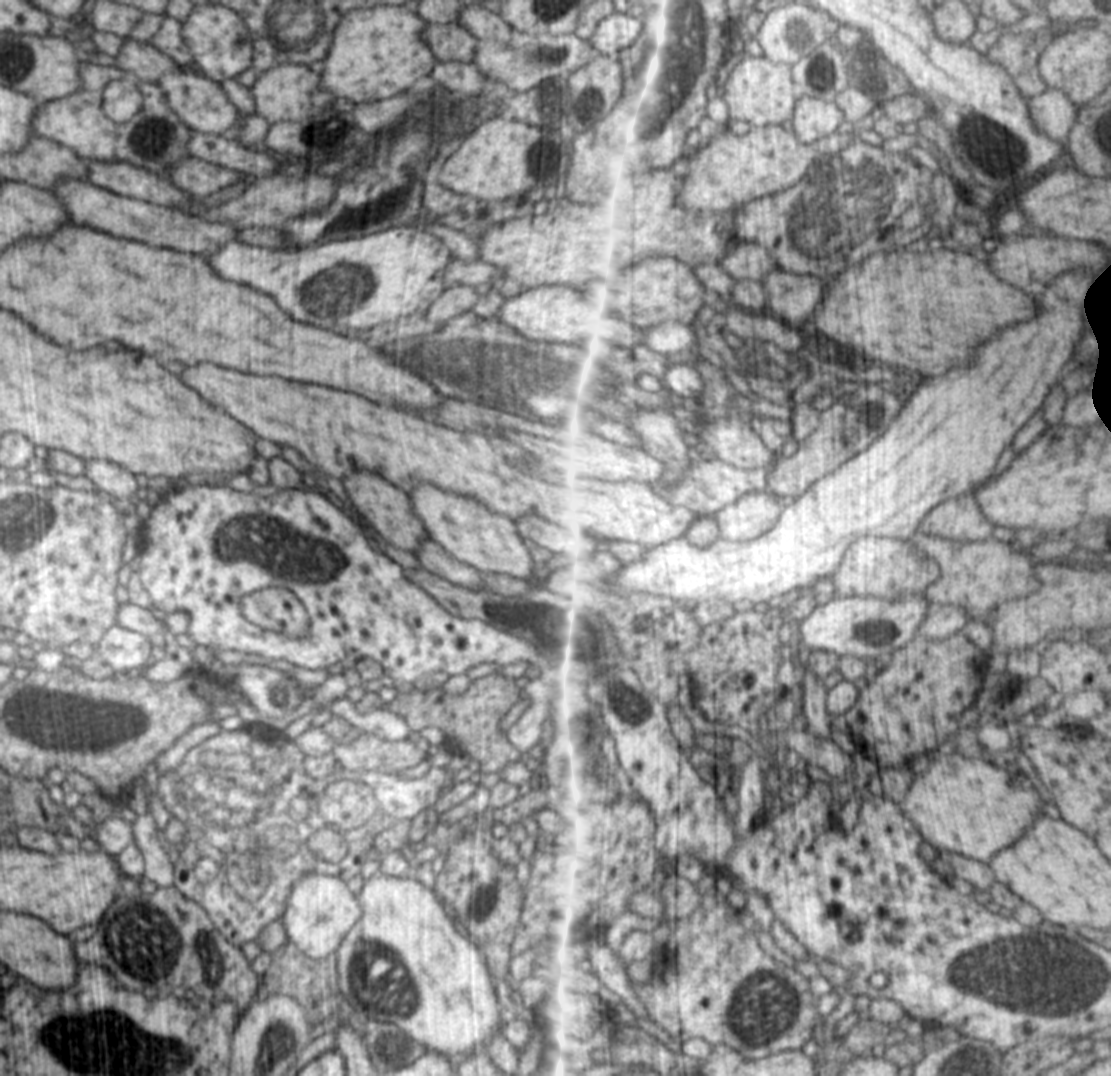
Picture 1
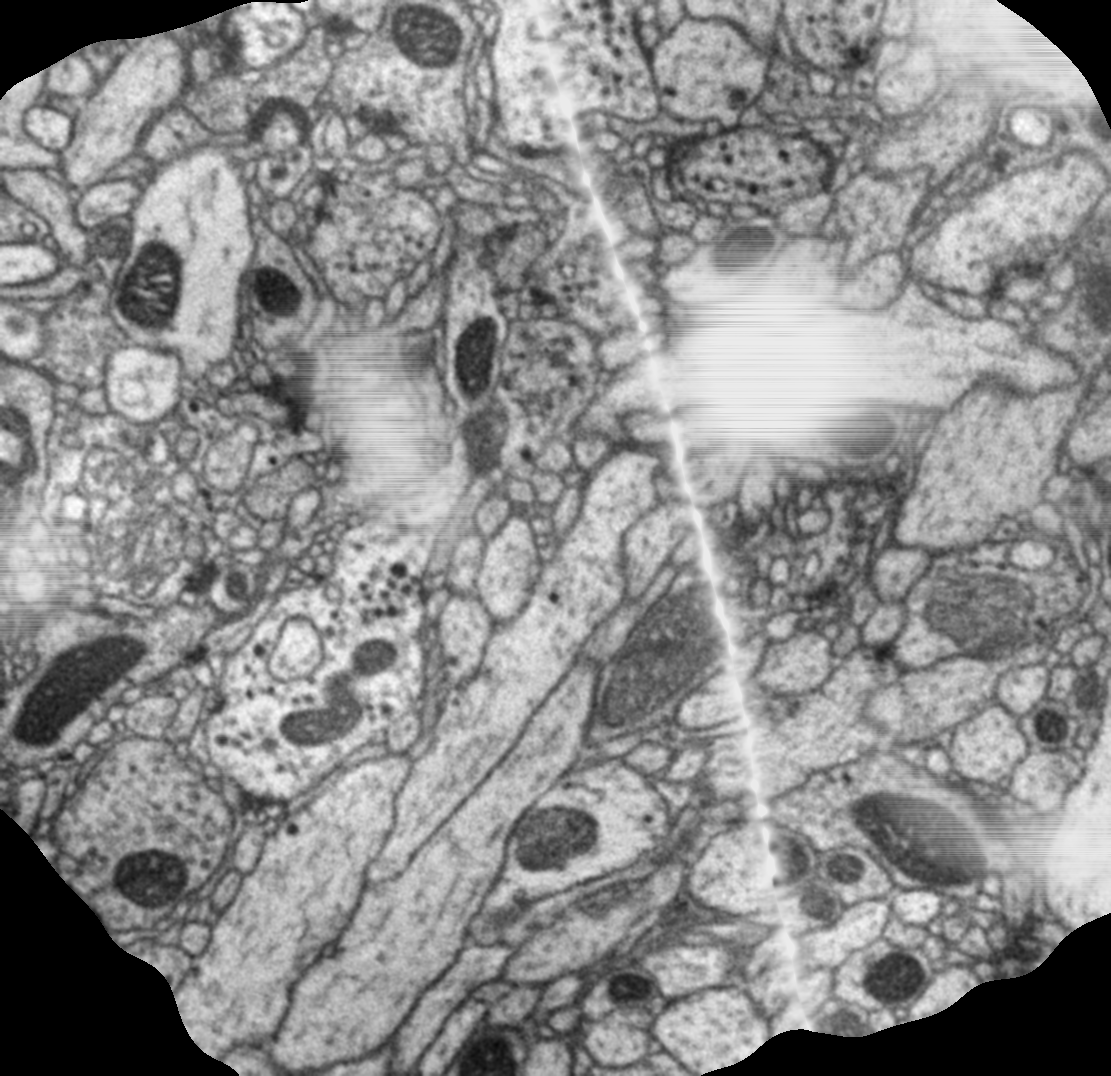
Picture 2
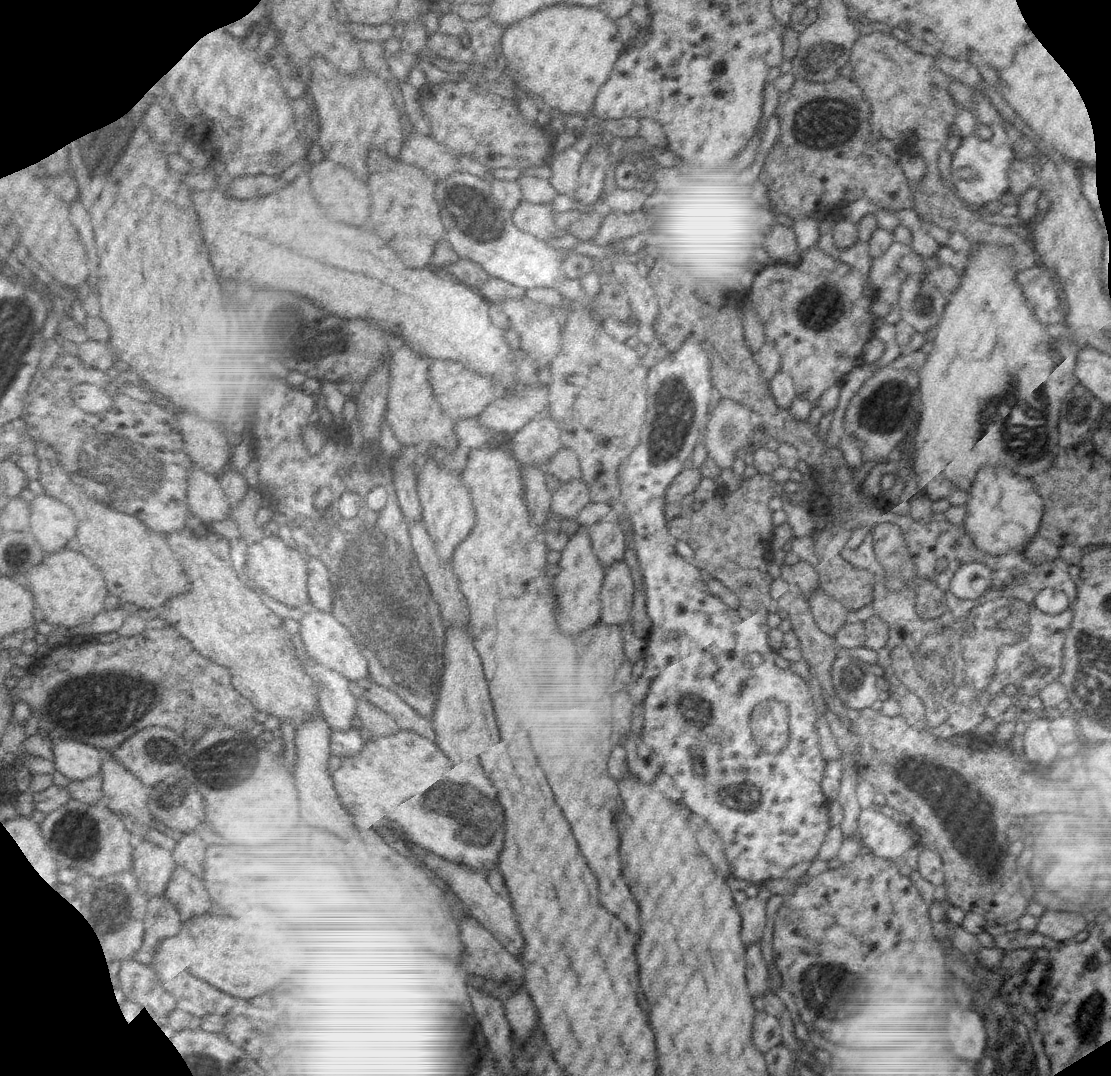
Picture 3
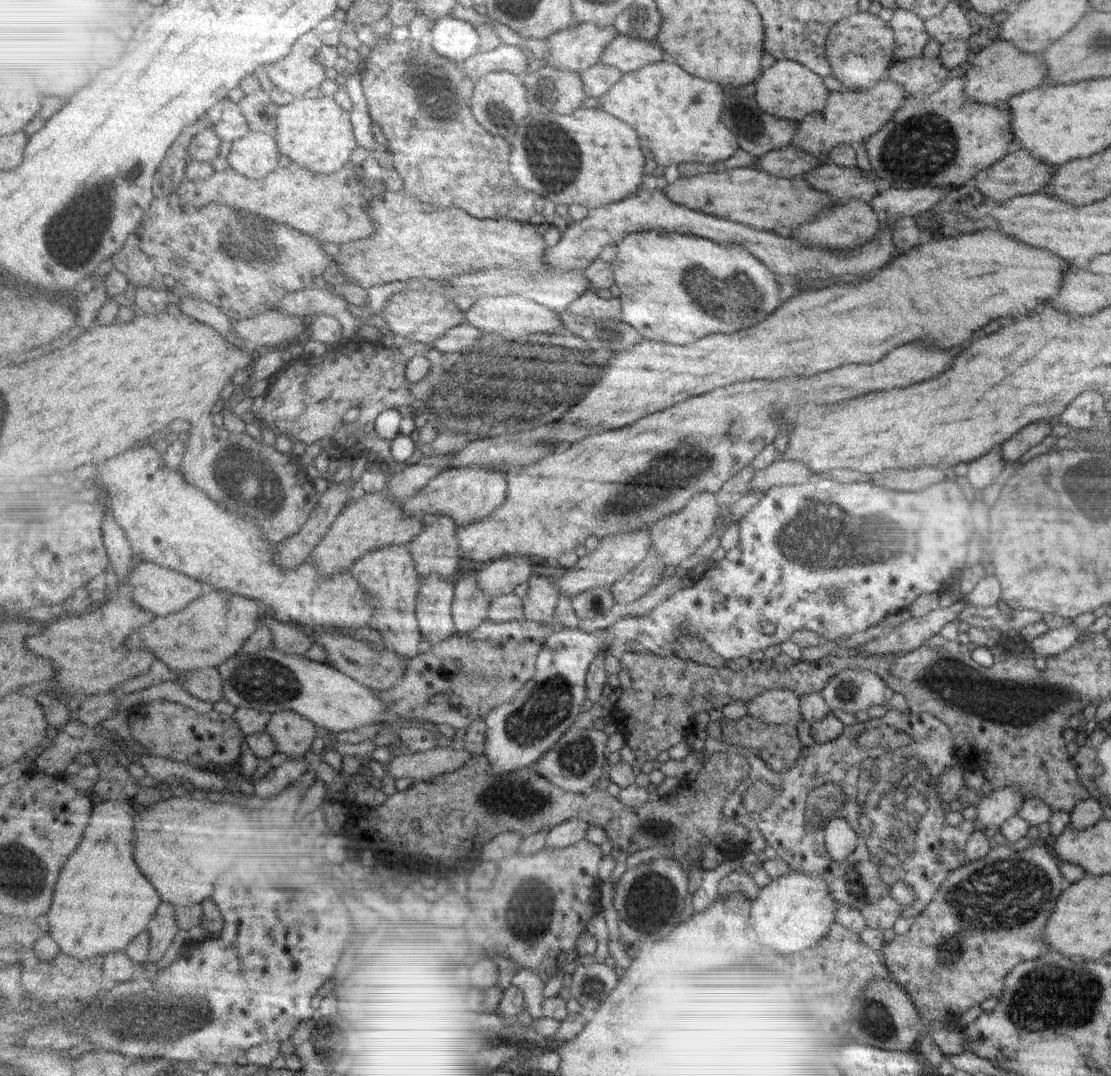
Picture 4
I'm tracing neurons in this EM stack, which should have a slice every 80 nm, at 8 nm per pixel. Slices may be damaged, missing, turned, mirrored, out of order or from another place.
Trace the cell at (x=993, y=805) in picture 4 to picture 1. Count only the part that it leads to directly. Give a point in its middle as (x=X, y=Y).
(x=113, y=835)

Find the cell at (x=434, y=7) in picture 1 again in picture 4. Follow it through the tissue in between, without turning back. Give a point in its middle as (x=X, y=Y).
(x=642, y=20)

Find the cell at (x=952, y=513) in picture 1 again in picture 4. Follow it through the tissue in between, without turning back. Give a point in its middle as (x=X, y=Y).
(x=161, y=591)

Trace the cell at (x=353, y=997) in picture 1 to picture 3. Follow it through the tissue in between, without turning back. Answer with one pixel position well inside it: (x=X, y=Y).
(x=987, y=379)

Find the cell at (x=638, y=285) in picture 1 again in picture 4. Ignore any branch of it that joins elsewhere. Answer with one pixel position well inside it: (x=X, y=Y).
(x=421, y=317)

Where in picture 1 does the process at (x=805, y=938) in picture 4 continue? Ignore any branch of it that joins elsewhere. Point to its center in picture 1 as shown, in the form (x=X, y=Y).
(x=319, y=913)

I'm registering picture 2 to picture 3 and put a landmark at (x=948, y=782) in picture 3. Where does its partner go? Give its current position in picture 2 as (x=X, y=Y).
(x=110, y=644)

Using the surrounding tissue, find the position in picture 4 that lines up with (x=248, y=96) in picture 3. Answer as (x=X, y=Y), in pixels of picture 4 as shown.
(x=27, y=565)

